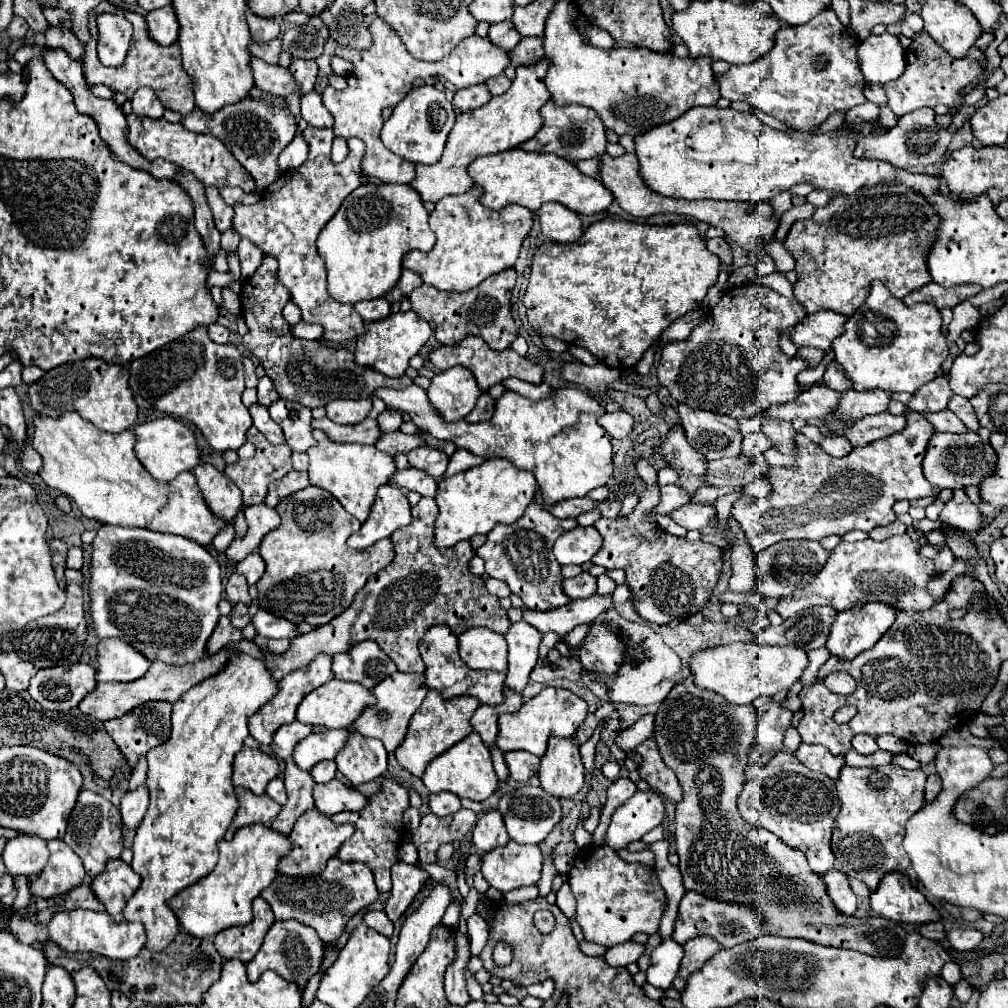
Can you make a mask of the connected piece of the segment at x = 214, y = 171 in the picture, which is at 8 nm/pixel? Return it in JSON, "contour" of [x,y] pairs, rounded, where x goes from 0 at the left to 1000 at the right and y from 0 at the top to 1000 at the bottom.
{"contour":[[[127,112],[125,120],[127,120],[127,142],[133,148],[139,148],[141,156],[145,156],[147,160],[161,156],[169,162],[175,162],[177,166],[192,172],[202,186],[216,186],[216,188],[238,186],[244,191],[252,191],[254,188],[252,176],[234,160],[234,156],[214,136],[187,130],[181,122],[169,122],[165,118],[149,118],[149,116],[147,116],[147,128],[145,128],[143,118],[135,116],[133,112]]]}

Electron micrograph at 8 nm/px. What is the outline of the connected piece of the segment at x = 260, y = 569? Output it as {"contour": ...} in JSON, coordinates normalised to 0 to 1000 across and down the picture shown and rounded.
{"contour":[[[252,549],[252,551],[244,553],[242,557],[238,557],[234,561],[234,566],[240,568],[246,574],[246,580],[252,580],[262,568],[262,557],[260,557],[260,553],[256,549]]]}

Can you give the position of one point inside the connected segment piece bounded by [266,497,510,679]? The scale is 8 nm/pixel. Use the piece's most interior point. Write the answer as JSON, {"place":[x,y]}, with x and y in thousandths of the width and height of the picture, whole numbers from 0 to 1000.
{"place":[421,581]}

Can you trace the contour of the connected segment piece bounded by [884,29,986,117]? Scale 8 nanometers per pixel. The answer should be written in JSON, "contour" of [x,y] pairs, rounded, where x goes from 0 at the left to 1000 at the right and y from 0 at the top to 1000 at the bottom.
{"contour":[[[917,29],[907,35],[905,45],[899,49],[899,57],[901,57],[901,63],[897,72],[891,78],[877,84],[877,90],[881,94],[881,106],[891,116],[913,106],[929,106],[933,102],[938,104],[940,108],[952,106],[954,98],[950,96],[950,90],[958,86],[962,80],[966,80],[976,70],[976,63],[978,63],[976,53],[970,47],[964,47],[958,53],[958,57],[952,57],[952,59],[944,57]]]}

